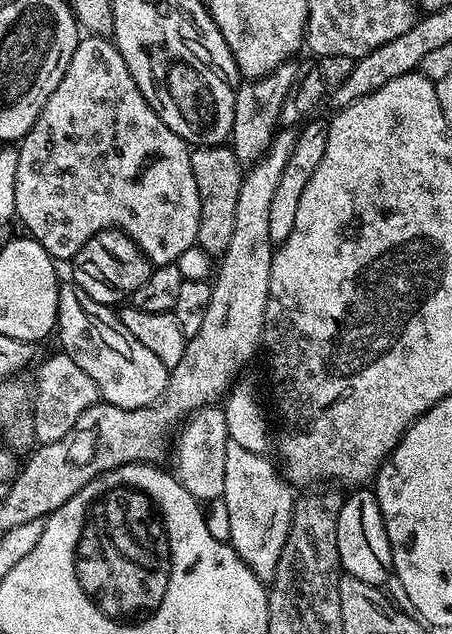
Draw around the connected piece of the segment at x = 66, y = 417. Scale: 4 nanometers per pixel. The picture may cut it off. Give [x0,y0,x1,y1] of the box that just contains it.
[32,354,100,445]

